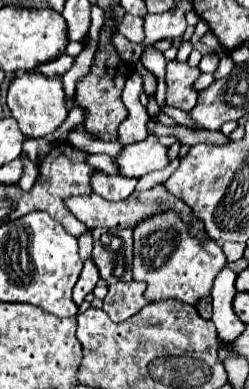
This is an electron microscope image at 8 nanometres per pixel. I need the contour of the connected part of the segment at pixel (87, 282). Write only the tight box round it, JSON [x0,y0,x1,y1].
[73,260,99,306]

